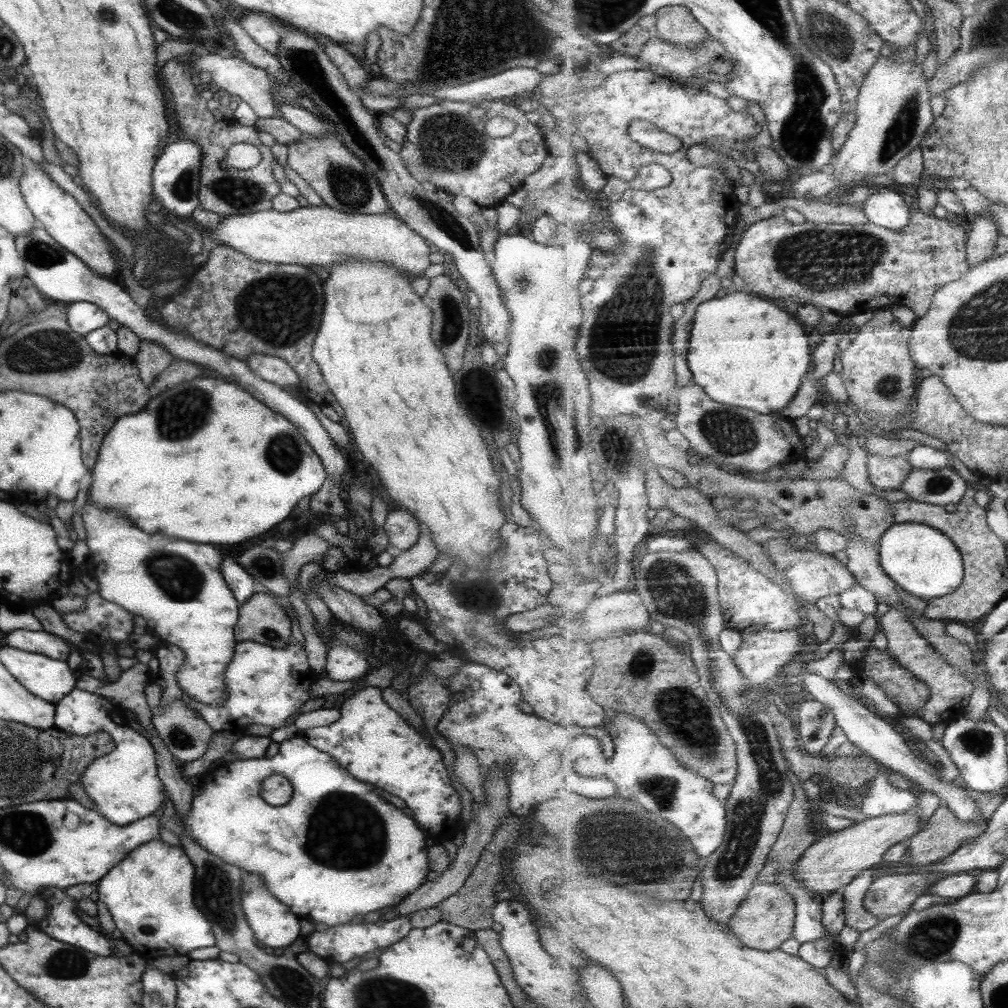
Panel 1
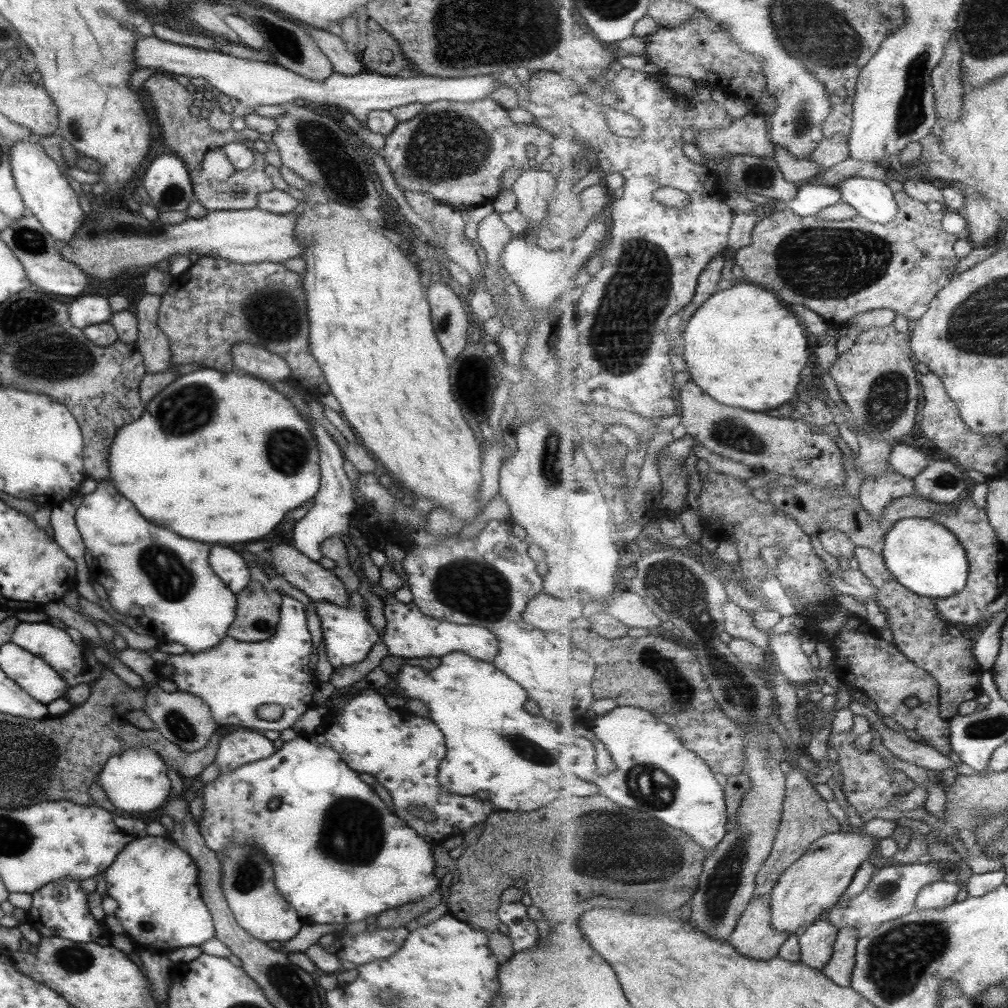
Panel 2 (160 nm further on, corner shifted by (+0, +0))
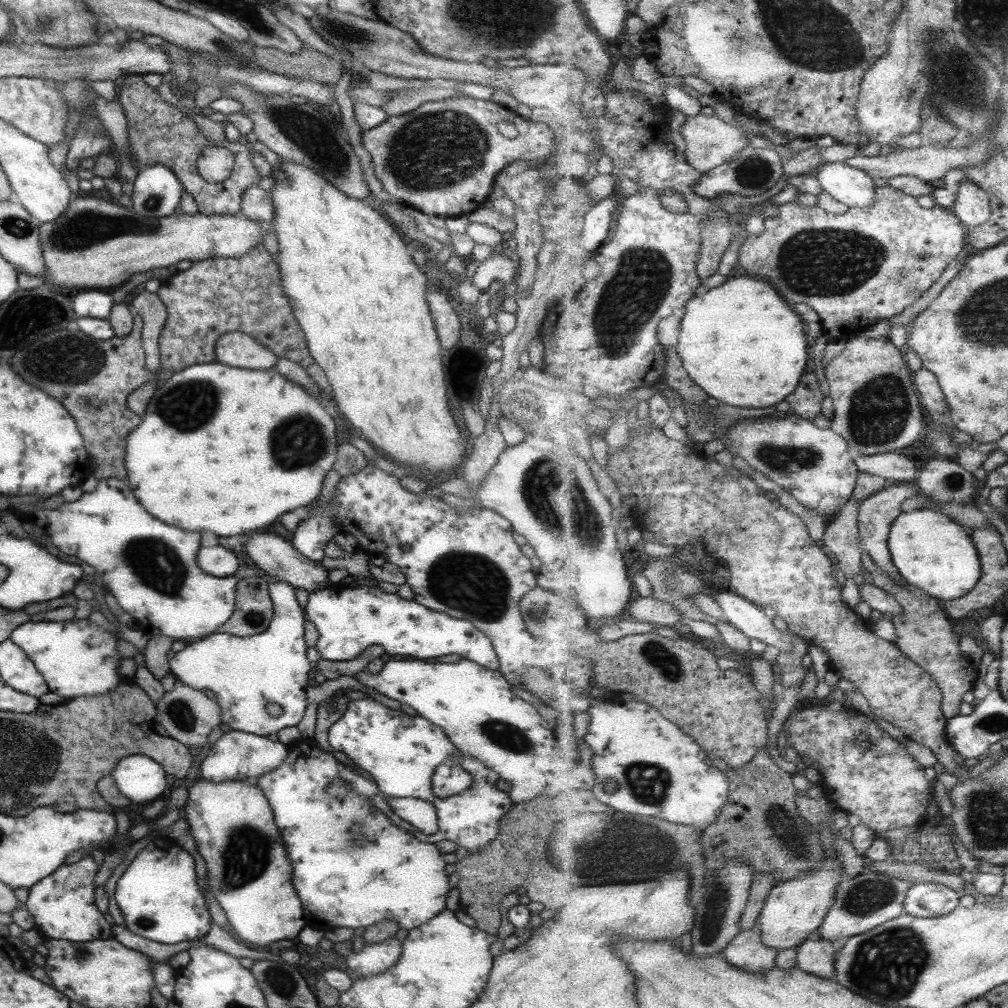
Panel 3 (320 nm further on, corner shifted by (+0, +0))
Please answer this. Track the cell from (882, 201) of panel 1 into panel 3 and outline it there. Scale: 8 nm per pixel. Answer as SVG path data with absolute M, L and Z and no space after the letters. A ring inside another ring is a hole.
M829 162L818 169L823 191L850 207L870 207L876 201L875 180L864 170L844 162Z

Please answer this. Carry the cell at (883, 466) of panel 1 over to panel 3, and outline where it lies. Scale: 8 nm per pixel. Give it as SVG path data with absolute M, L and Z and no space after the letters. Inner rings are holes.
M890 483L883 490L872 494L872 496L860 503L860 513L858 516L858 528L860 530L860 540L863 550L871 555L871 558L880 567L880 570L883 570L884 573L888 574L893 580L897 580L902 584L907 584L907 582L905 582L900 570L893 562L888 540L893 523L906 509L902 507L901 504L903 504L905 500L909 500L915 496L917 496L917 490L915 490L913 486L894 485Z

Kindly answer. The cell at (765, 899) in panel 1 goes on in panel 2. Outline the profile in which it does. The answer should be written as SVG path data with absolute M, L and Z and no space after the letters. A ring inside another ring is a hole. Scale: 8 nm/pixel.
M769 897L753 898L728 940L747 958L767 961L777 957L791 932L776 930L772 916Z

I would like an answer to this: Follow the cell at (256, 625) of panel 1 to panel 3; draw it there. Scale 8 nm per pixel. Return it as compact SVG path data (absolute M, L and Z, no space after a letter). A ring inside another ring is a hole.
M245 576L237 581L233 612L223 626L217 626L217 632L245 638L267 630L271 617L268 585L256 576Z

